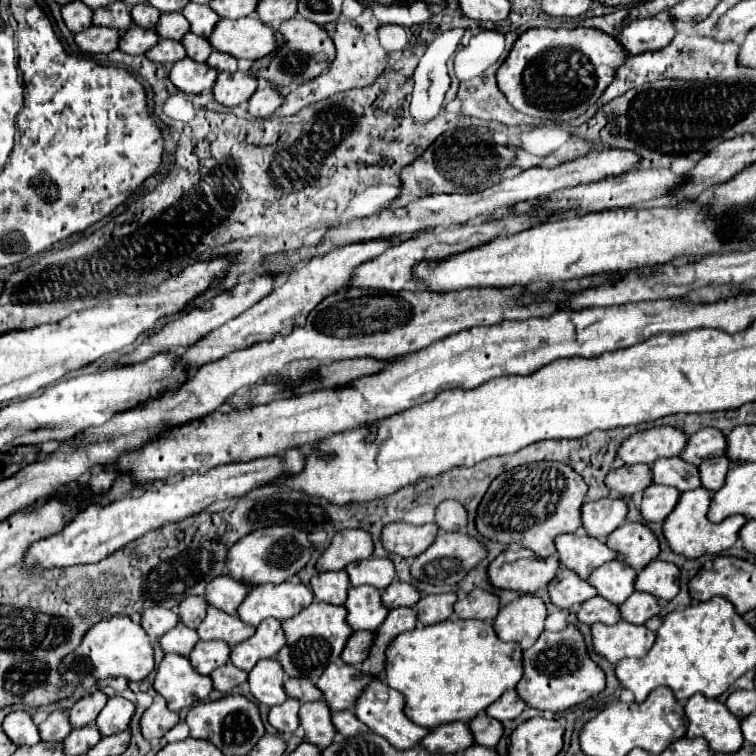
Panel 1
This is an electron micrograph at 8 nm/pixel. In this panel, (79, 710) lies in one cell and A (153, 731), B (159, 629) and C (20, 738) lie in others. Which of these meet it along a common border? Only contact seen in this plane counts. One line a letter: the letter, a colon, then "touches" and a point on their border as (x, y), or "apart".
A: apart
B: apart
C: apart

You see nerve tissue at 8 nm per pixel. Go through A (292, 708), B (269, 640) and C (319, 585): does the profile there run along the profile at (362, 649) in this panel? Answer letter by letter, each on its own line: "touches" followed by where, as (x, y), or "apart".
A: apart
B: apart
C: apart

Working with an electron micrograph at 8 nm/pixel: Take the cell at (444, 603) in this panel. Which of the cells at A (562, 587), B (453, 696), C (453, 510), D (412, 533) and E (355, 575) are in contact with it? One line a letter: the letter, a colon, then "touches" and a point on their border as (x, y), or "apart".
A: apart
B: touches (437, 622)
C: apart
D: apart
E: apart

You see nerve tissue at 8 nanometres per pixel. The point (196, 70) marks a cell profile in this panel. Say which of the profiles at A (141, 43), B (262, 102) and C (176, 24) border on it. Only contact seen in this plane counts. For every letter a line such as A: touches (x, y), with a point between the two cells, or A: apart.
A: apart
B: apart
C: apart

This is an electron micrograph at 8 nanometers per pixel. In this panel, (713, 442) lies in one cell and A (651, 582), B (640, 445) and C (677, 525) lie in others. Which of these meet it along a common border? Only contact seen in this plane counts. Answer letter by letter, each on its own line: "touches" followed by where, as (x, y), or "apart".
A: apart
B: touches (685, 446)
C: apart

